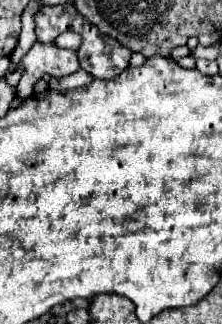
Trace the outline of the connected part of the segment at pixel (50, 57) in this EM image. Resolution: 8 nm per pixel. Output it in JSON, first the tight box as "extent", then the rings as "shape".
{"extent":[16,43,80,99],"shape":[[[36,43],[28,55],[22,59],[24,75],[16,87],[20,99],[28,99],[32,95],[32,87],[38,79],[44,75],[52,77],[66,77],[70,73],[76,73],[80,69],[76,51],[60,49],[54,43]]]}

